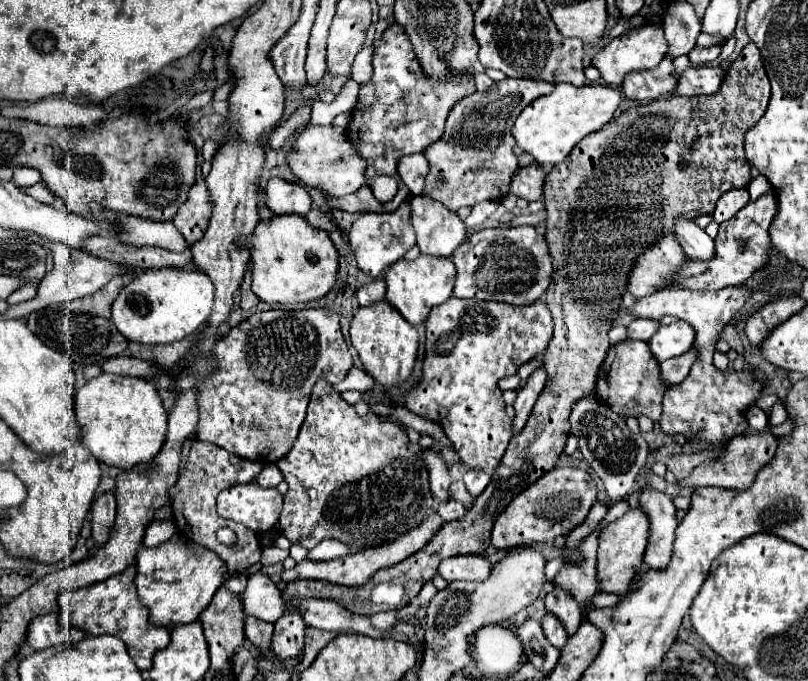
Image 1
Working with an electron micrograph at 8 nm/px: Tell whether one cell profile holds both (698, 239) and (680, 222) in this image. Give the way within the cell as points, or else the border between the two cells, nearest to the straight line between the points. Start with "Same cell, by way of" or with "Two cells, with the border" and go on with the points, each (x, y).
Same cell, by way of (691, 233)

